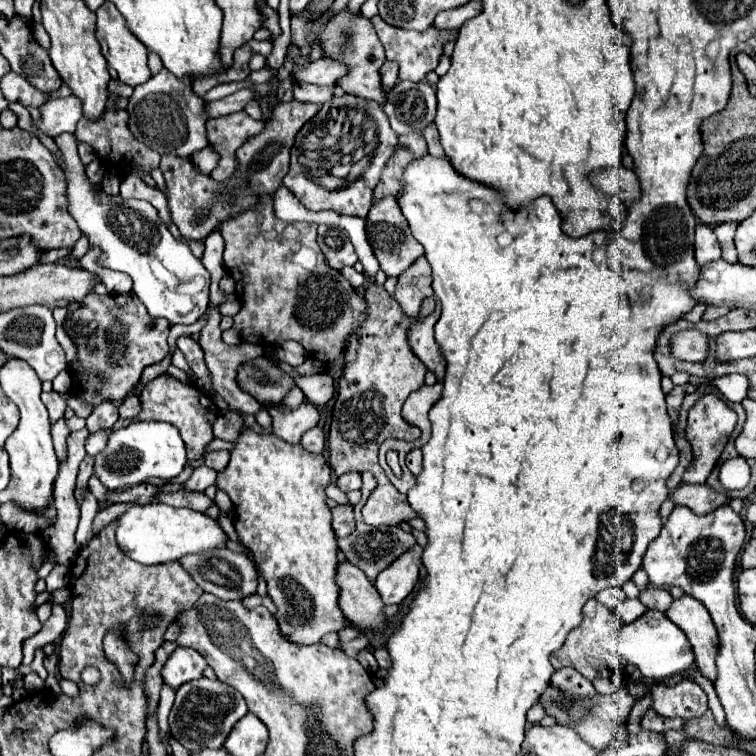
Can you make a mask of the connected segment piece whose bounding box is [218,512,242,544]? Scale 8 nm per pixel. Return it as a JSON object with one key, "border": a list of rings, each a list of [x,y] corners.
{"border":[[[220,512],[218,519],[219,519],[220,525],[222,526],[222,529],[224,530],[224,532],[228,534],[229,539],[231,541],[242,544],[241,540],[239,539],[235,531],[234,521],[222,512]]]}

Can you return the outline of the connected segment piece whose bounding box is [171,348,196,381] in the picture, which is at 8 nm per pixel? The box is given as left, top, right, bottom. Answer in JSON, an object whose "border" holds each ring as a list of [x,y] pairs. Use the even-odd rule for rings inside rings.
{"border":[[[176,348],[173,356],[172,356],[172,362],[171,362],[174,366],[182,369],[183,371],[185,371],[190,379],[192,381],[196,381],[196,376],[195,374],[192,372],[192,370],[190,369],[189,365],[187,364],[185,357],[183,355],[183,353],[180,351],[179,348]]]}

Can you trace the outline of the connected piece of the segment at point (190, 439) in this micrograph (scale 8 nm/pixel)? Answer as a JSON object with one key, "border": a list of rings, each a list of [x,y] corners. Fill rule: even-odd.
{"border":[[[162,374],[142,390],[142,412],[132,420],[118,420],[112,428],[126,428],[130,422],[142,422],[142,420],[170,422],[180,430],[180,436],[182,436],[186,450],[188,450],[188,460],[194,462],[202,456],[204,446],[214,438],[212,424],[214,424],[216,416],[218,416],[218,408],[206,392],[202,392],[196,386],[186,386],[180,380],[176,380],[174,376]]]}

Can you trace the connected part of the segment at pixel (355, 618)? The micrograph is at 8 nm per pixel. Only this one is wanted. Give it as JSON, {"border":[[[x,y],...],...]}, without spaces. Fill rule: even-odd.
{"border":[[[350,562],[338,566],[340,584],[340,608],[344,616],[360,628],[386,632],[390,630],[390,618],[384,614],[384,602],[376,592],[376,586],[366,580],[364,572]]]}

